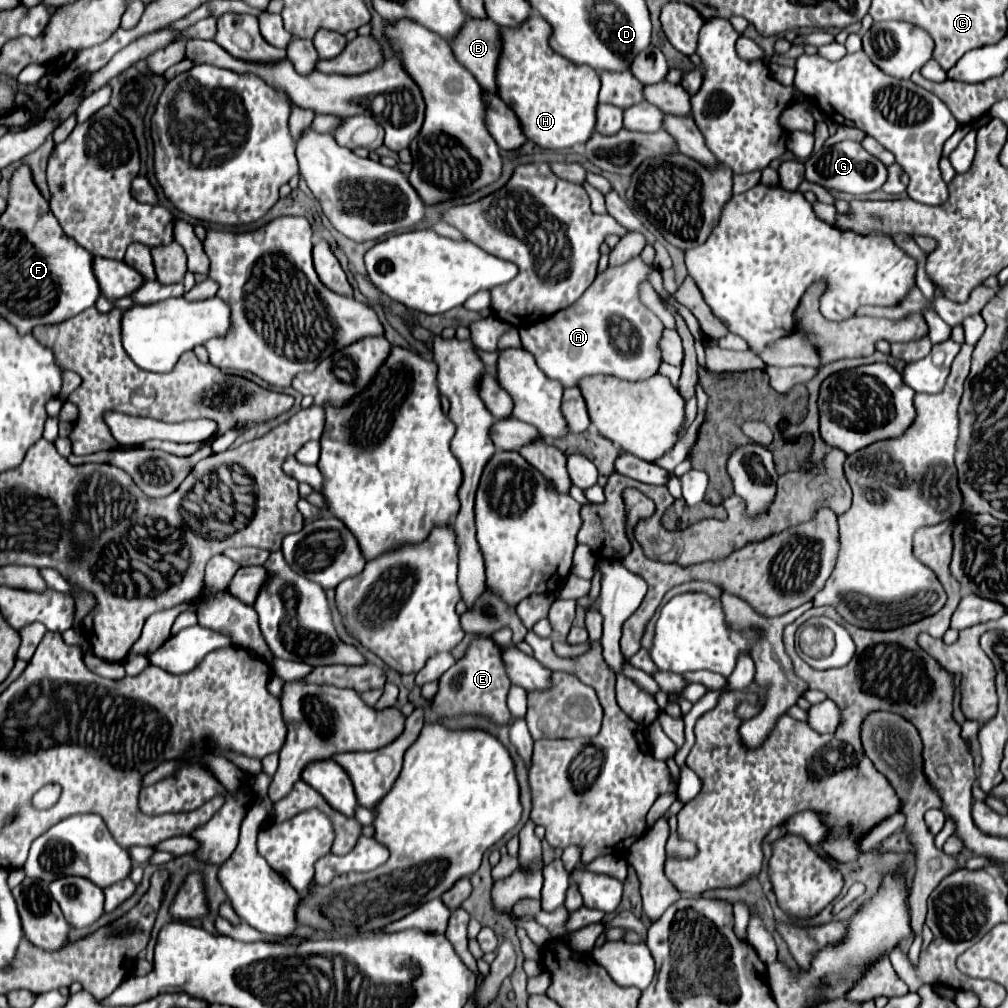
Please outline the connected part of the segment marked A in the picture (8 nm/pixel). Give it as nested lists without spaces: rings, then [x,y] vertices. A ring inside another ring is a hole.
[[[634,256],[630,262],[598,274],[594,284],[570,308],[560,310],[544,322],[520,328],[524,350],[536,358],[538,368],[548,378],[558,380],[564,388],[578,386],[584,376],[596,374],[628,382],[642,382],[648,376],[658,374],[662,364],[662,350],[658,344],[662,340],[664,324],[640,302],[640,284],[648,280],[652,270],[654,266],[646,264],[642,256]],[[614,318],[618,322],[612,322]],[[612,324],[630,324],[632,336],[614,338],[610,332]]]

